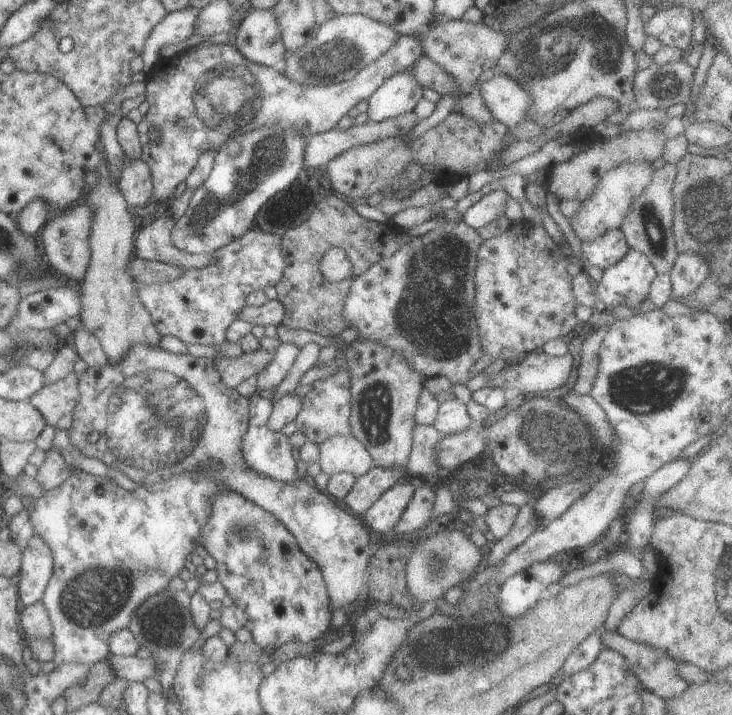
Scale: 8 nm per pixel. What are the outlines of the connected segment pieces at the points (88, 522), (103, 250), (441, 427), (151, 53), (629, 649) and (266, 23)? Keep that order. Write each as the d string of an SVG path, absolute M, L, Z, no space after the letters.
M72 472L69 478L65 478L63 482L60 482L55 488L47 488L47 492L41 496L41 498L33 499L31 508L27 511L29 514L29 522L31 522L31 528L33 528L32 536L39 536L41 540L45 540L43 544L49 548L51 556L53 556L53 572L51 572L51 578L47 581L47 586L43 591L43 596L40 598L43 608L47 610L47 614L51 623L52 637L51 641L54 646L53 661L58 664L88 664L99 662L109 654L109 648L107 648L107 640L111 634L127 629L127 624L131 614L137 610L137 606L149 598L151 594L163 590L169 584L171 578L175 578L179 574L179 570L183 568L185 560L189 558L189 554L201 546L201 526L205 524L205 520L211 516L211 500L225 492L230 490L228 486L225 486L221 480L217 478L207 478L203 476L203 472L183 472L179 476L169 476L167 480L158 480L153 484L141 484L138 483L135 490L125 490L116 485L113 481L108 480L105 477L97 475L90 475L89 473Z
M100 141L97 150L99 164L97 168L93 168L97 181L82 196L82 202L93 210L93 220L90 221L89 228L89 266L83 282L79 283L81 310L78 316L83 326L99 340L107 362L115 364L115 360L121 360L123 352L127 352L131 344L143 342L147 346L158 346L160 334L156 331L151 316L135 296L138 285L128 269L129 258L133 252L133 218L127 211L126 202L117 185L115 186L115 181L110 178Z
M454 397L440 403L435 416L435 424L432 427L442 436L463 432L466 427L473 425L467 414L467 406Z
M187 6L183 10L167 13L161 22L151 28L139 54L142 59L142 71L145 74L150 72L151 66L155 64L161 48L185 41L193 33L193 20L197 14L199 8Z
M604 629L599 638L602 647L612 649L625 658L628 669L635 671L639 684L641 684L645 690L651 692L651 694L657 694L657 696L663 699L670 699L686 689L688 683L677 674L676 660L667 656L663 651L649 648L649 646L643 643L637 644L637 642L623 638L623 636L617 634L616 631Z
M254 9L236 28L237 52L252 64L278 68L286 48L279 25L270 9Z

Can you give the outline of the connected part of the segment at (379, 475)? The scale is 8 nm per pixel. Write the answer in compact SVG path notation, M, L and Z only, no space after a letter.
M379 466L371 467L365 474L354 479L352 487L343 500L353 514L360 516L391 486L409 475L406 468L385 470Z

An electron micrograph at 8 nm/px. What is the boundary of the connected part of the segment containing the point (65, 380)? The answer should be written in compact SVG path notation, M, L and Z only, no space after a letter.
M71 371L67 376L41 386L27 400L43 416L47 426L55 427L61 416L72 412L78 398L78 374Z

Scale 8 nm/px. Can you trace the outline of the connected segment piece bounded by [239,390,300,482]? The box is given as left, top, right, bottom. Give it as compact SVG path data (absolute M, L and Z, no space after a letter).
M253 392L249 395L249 418L247 430L241 436L239 452L243 460L244 468L251 468L251 472L259 472L259 476L267 476L275 482L297 482L297 470L295 469L294 455L291 454L291 446L288 437L280 431L272 431L267 428L267 418L271 414L272 403Z

